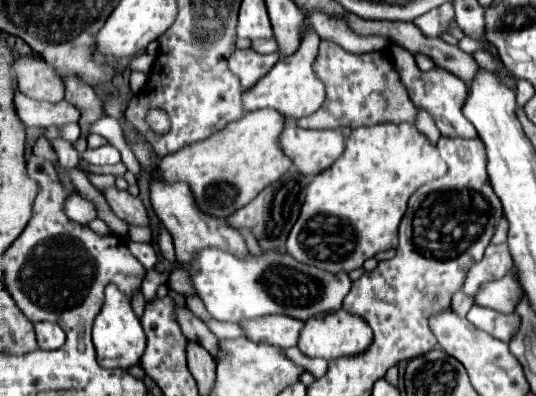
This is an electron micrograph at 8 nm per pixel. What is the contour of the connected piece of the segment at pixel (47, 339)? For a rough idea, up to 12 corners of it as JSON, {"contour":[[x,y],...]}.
{"contour":[[37,322],[37,344],[57,350],[65,344],[59,324]]}

